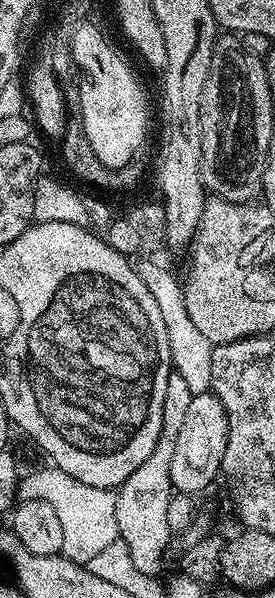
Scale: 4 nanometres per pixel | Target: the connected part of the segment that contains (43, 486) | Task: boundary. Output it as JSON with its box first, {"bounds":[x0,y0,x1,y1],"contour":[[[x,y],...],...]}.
{"bounds":[17,468,119,566],"contour":[[[54,468],[39,470],[31,474],[27,482],[20,481],[17,486],[20,499],[45,500],[57,512],[57,520],[61,525],[62,557],[85,566],[87,562],[119,537],[116,518],[116,498],[112,490],[93,488],[92,485],[81,484],[68,473]]]}

